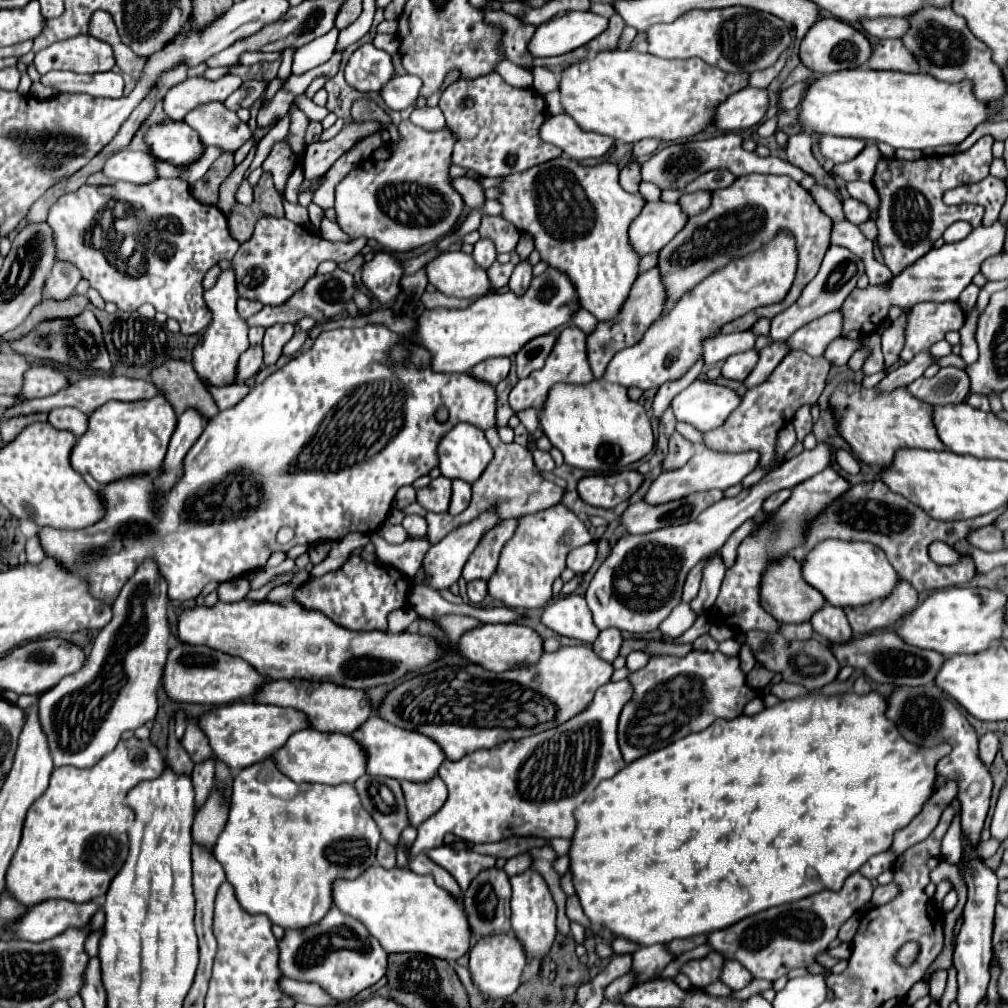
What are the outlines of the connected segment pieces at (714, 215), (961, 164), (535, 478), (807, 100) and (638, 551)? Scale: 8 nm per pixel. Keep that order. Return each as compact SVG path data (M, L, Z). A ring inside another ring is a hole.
M750 174L736 178L732 186L714 190L712 192L712 204L706 212L690 216L686 226L658 252L658 270L662 284L666 288L666 304L664 314L668 314L676 302L690 292L694 286L698 286L704 278L708 278L712 272L722 270L730 262L748 256L752 252L762 250L770 240L774 240L780 232L788 232L796 238L796 250L798 250L798 270L794 284L786 298L782 302L762 306L758 310L752 310L720 328L720 334L730 332L742 332L752 328L752 324L766 316L774 318L782 310L790 308L792 302L800 296L802 288L816 276L820 262L830 248L830 232L832 232L832 220L820 210L820 206L814 202L808 190L804 190L798 182L794 182L788 176L764 176L764 174Z
M982 136L972 148L958 154L924 156L920 160L898 160L882 156L878 160L876 172L872 176L872 184L880 198L880 206L876 210L878 214L876 242L892 274L908 266L908 262L916 262L916 258L922 258L928 250L932 250L932 244L944 234L944 230L950 224L966 220L974 228L982 226L982 216L984 216L982 206L974 204L946 206L942 202L942 194L967 182L973 184L984 180L992 164L992 144L994 144L992 136Z
M490 428L486 432L486 440L490 442L490 446L494 450L494 458L490 460L486 470L482 472L482 476L472 484L472 500L470 500L468 508L464 510L464 514L458 514L458 516L452 516L448 512L442 512L442 514L428 512L426 514L426 520L428 520L428 534L426 536L432 544L440 542L448 532L456 530L462 524L476 520L482 512L488 512L488 510L494 510L500 518L522 518L526 514L534 514L534 512L544 510L548 506L560 504L562 488L540 476L540 472L536 470L536 466L532 462L532 454L526 448L522 448L516 442L504 444L498 438L496 428Z
M852 68L812 78L798 106L798 124L820 136L876 138L892 148L924 150L962 142L980 122L988 120L990 110L974 98L970 82L948 84L930 74Z
M818 442L816 448L804 450L798 456L784 460L778 470L766 474L756 486L742 490L736 498L722 498L704 510L696 520L660 528L650 534L622 536L610 550L608 558L600 564L592 582L586 590L586 602L594 614L594 624L604 628L618 628L630 634L646 634L656 630L664 618L680 604L680 590L686 574L708 554L722 548L728 536L748 518L760 512L760 506L768 494L774 494L782 488L792 488L814 474L822 472L832 458L834 448L828 442Z

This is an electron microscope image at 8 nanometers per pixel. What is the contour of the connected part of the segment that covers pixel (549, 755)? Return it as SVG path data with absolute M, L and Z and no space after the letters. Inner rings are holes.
M628 680L608 682L608 686L600 686L600 690L596 690L592 706L564 726L556 726L544 734L524 738L520 742L504 742L504 746L496 746L496 750L476 750L476 754L468 754L468 758L462 758L460 762L446 760L438 774L448 788L448 800L432 818L418 826L418 836L410 846L410 854L416 856L430 848L442 846L444 834L448 832L472 844L500 842L510 836L570 838L576 828L576 820L572 816L574 808L594 792L600 780L612 778L616 770L626 766L618 748L616 726L620 710L628 698L632 698L632 686L628 686Z

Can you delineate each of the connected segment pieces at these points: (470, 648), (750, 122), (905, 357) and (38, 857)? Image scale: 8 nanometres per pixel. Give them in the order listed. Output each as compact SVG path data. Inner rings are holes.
M510 622L510 624L482 624L482 626L466 632L458 640L456 648L460 650L460 654L464 658L472 660L474 664L480 664L494 672L504 672L504 670L512 670L516 666L536 664L544 652L542 642L544 640L540 638L540 634L536 630L532 630L530 626Z
M746 86L718 104L712 126L716 126L718 130L750 128L764 118L766 108L768 108L766 90Z
M924 302L908 312L908 322L904 326L906 344L900 354L902 362L912 360L920 352L928 352L930 346L944 338L950 330L960 330L964 326L964 312L956 302Z
M138 738L120 740L114 752L106 754L92 768L54 768L48 790L30 806L26 824L22 830L22 842L6 872L6 890L24 906L34 906L38 902L58 898L70 902L88 902L104 896L112 878L122 868L128 856L128 828L134 822L132 810L124 804L126 794L142 780L158 778L164 770L164 756L154 744L142 742Z

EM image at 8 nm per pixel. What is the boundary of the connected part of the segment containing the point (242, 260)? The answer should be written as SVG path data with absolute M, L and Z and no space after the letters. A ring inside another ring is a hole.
M260 218L256 222L254 234L244 242L236 256L232 258L232 268L236 272L236 288L242 298L260 300L262 304L278 306L284 304L294 292L298 292L314 274L320 262L333 260L337 264L355 257L364 246L366 238L349 242L330 242L316 232L302 228L286 218Z

